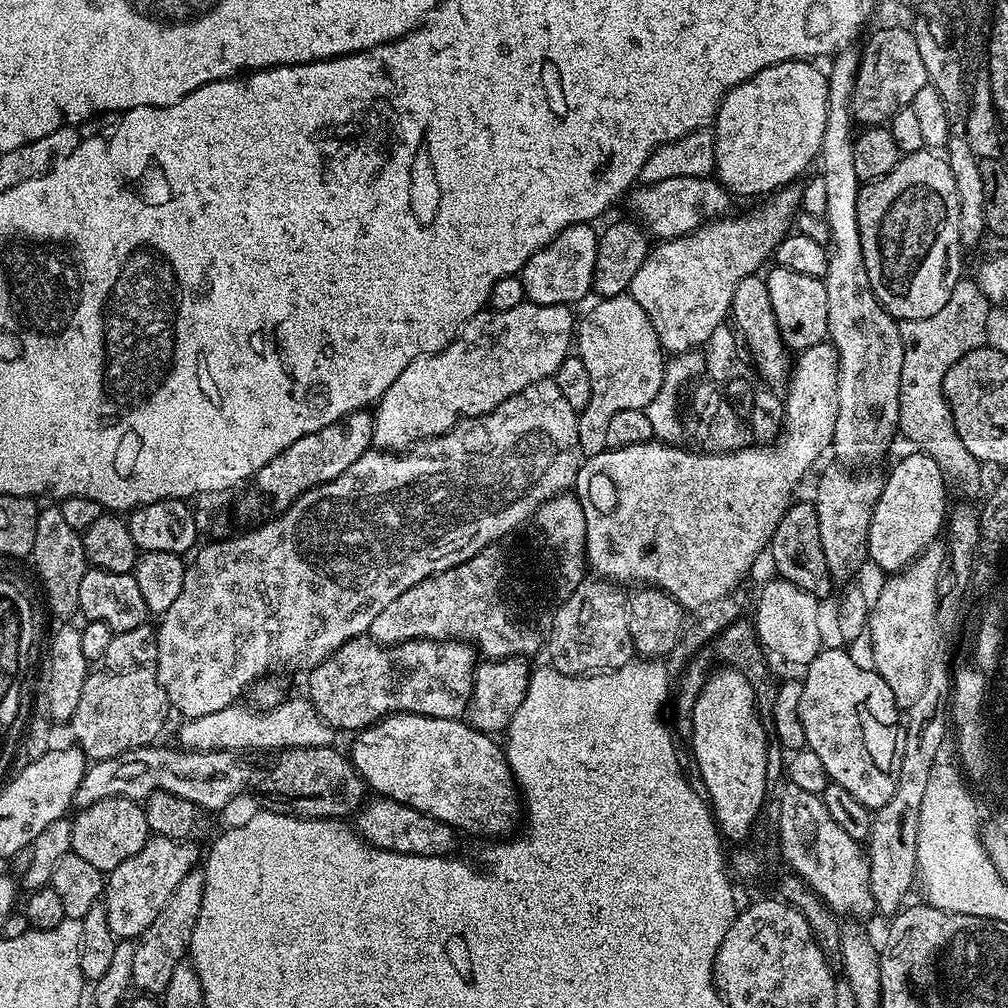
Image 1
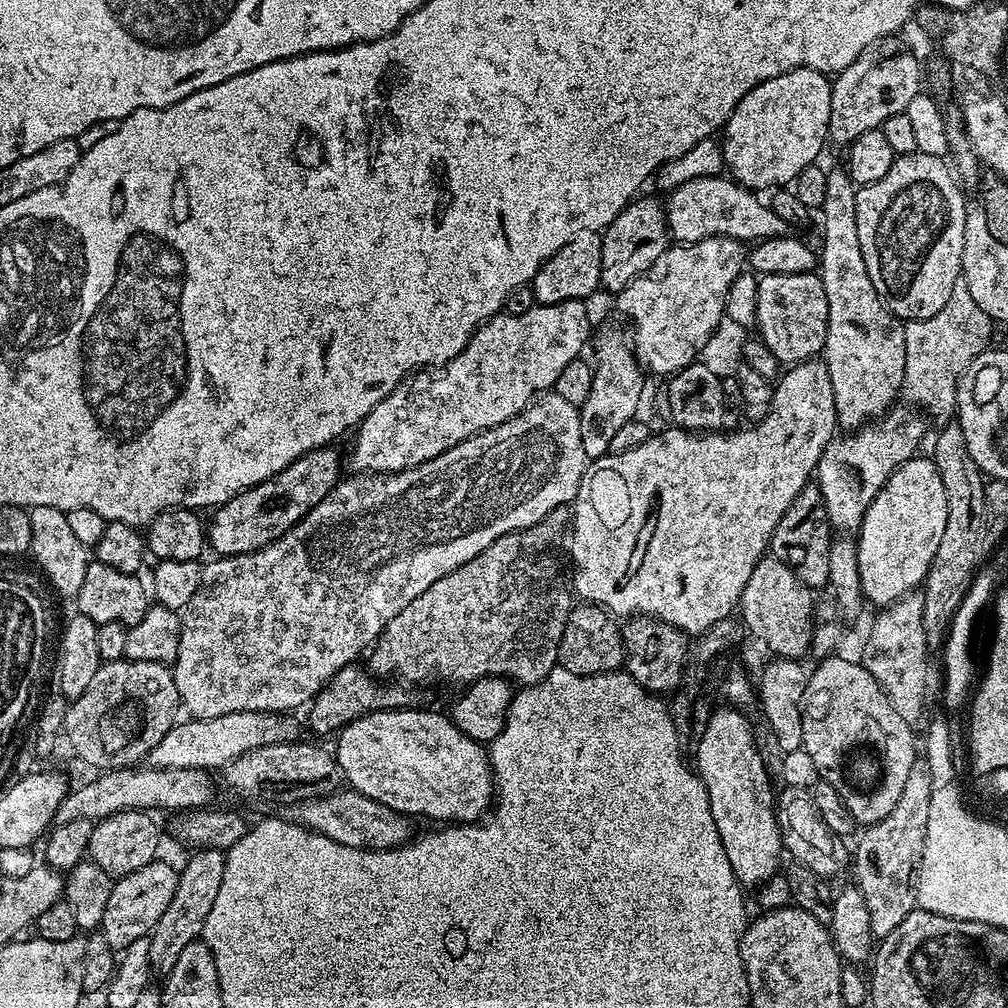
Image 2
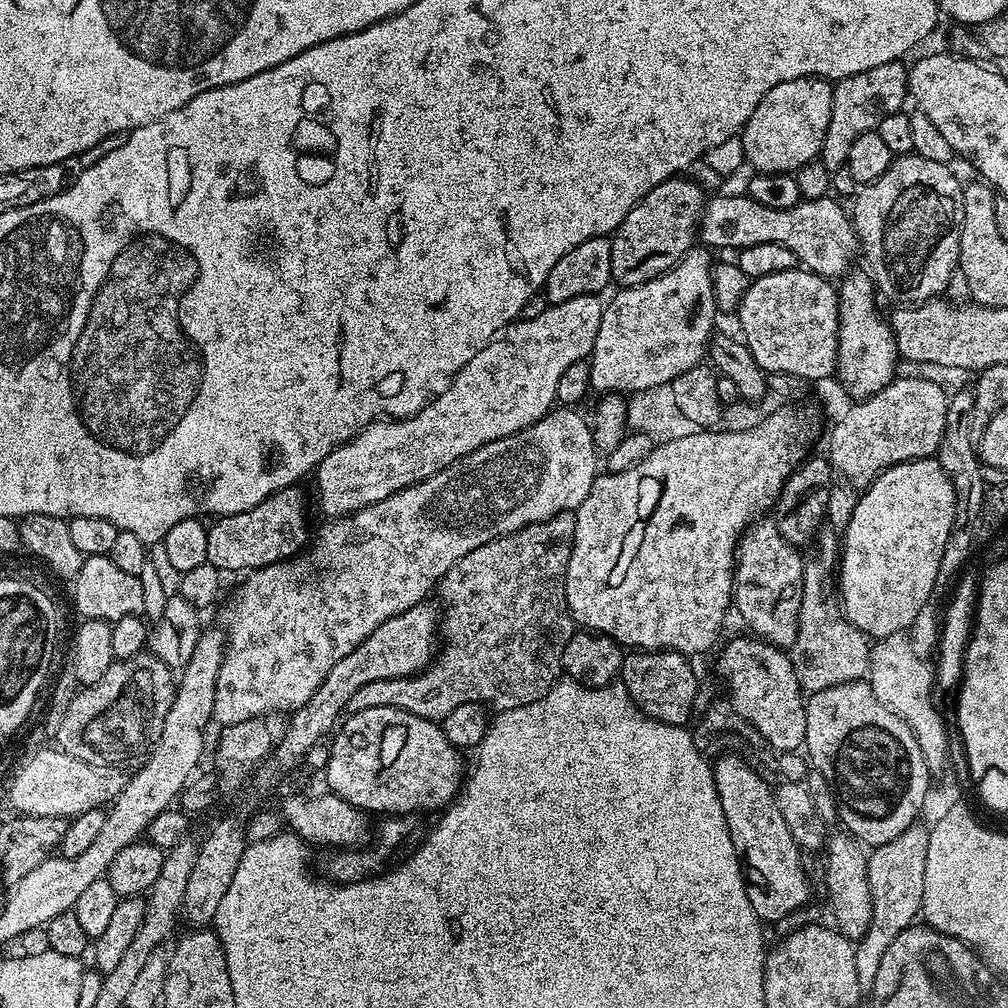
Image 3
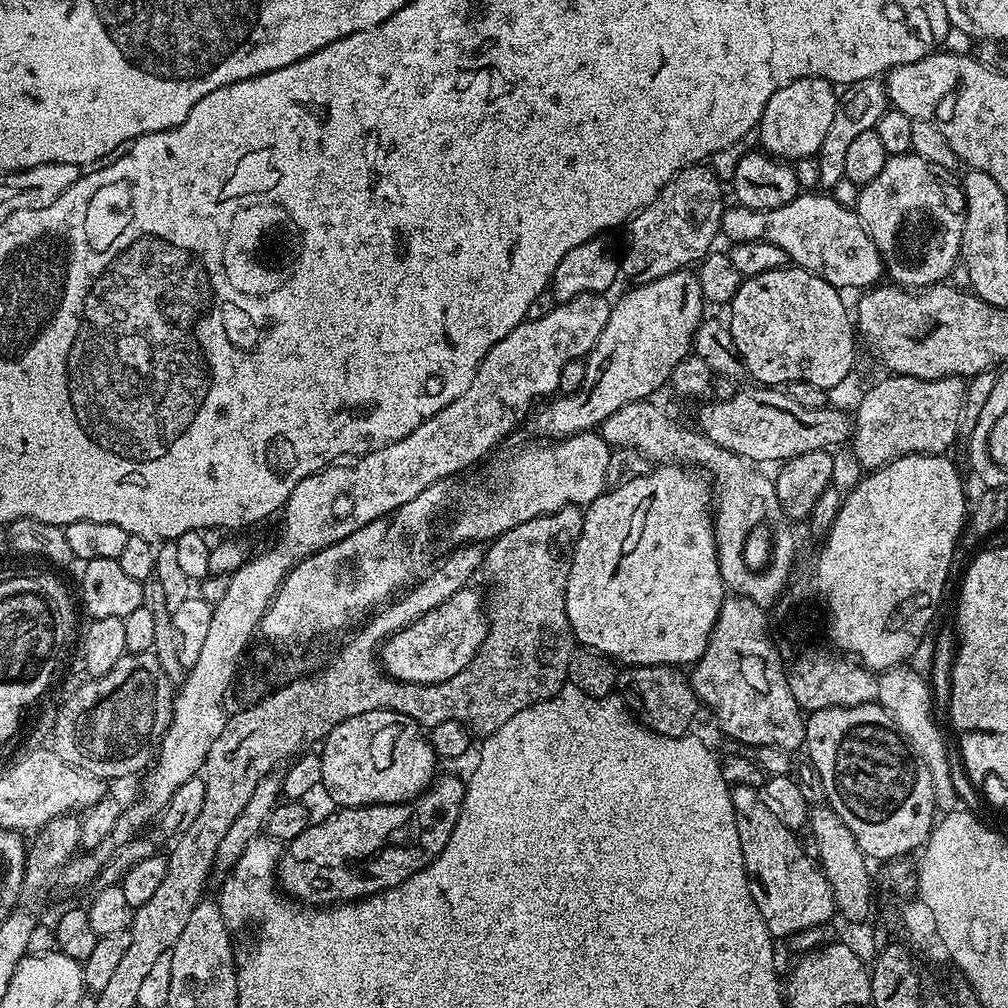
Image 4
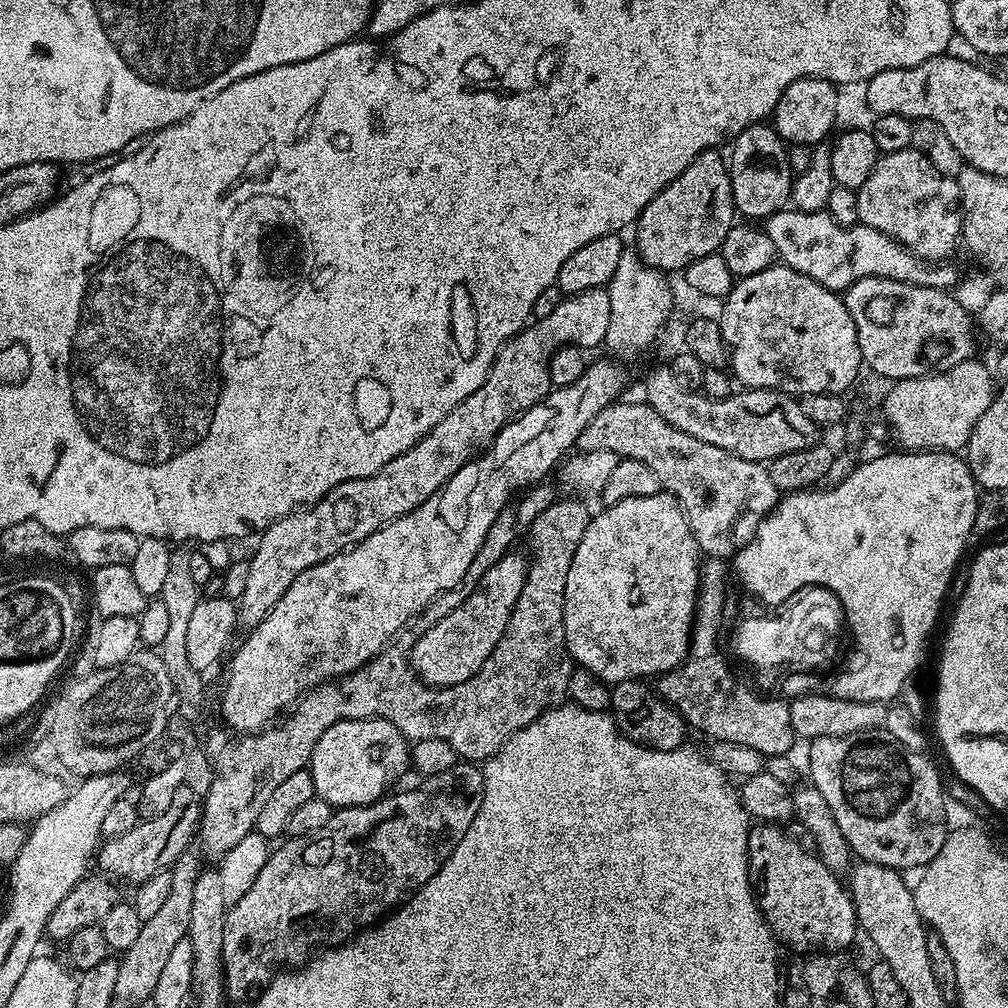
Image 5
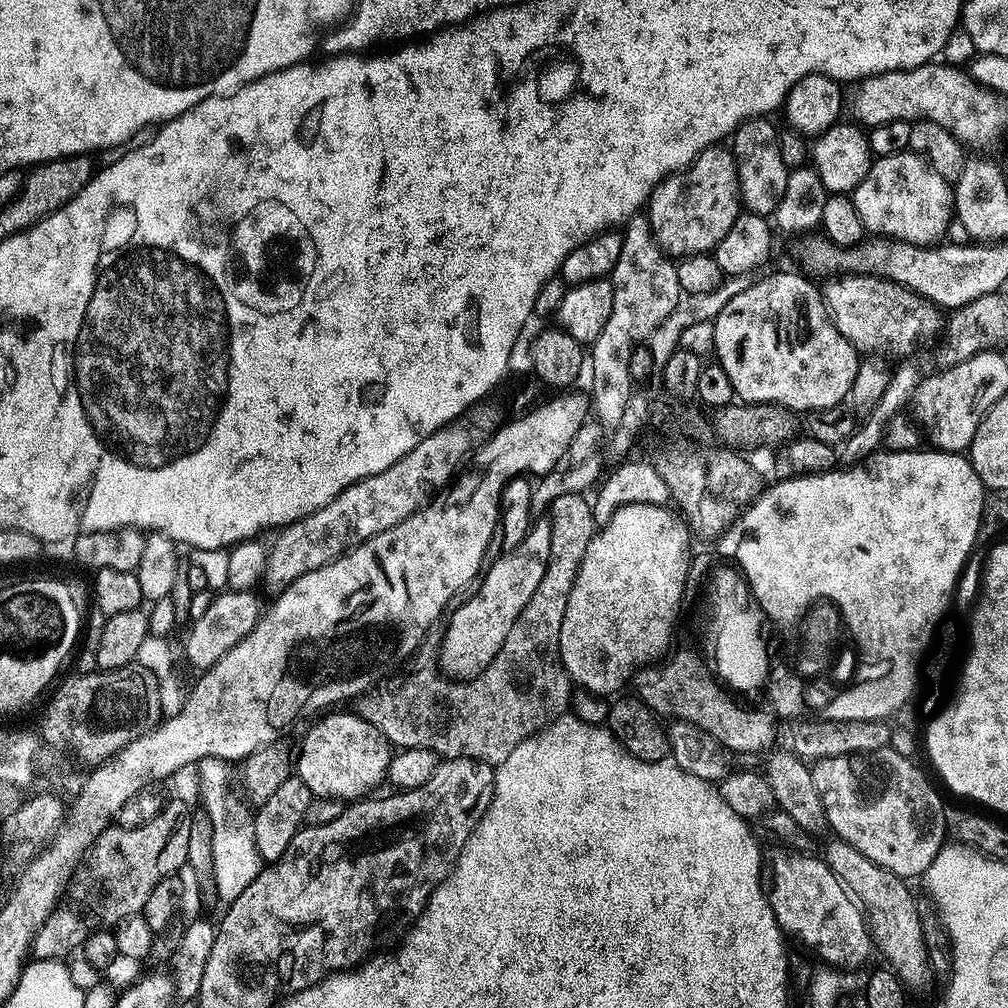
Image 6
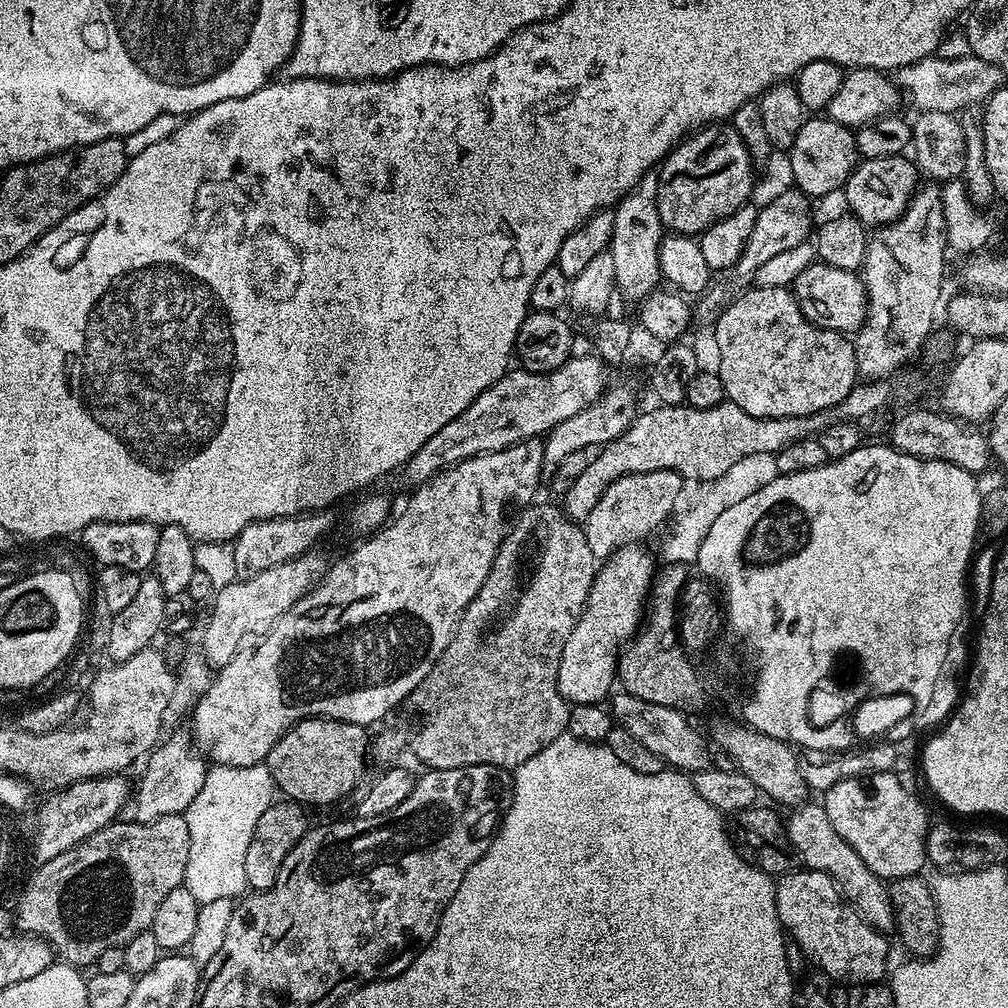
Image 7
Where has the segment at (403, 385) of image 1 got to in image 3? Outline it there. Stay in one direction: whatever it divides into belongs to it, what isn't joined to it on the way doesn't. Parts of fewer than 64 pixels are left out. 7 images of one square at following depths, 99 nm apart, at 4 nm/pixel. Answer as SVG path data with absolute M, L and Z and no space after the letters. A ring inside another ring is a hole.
M599 295L570 298L570 302L549 304L546 310L542 310L542 314L538 314L538 318L519 319L509 324L499 336L489 340L485 348L478 350L478 354L474 354L474 358L470 358L470 362L466 362L466 366L462 366L462 370L449 380L447 390L440 393L439 396L433 396L421 412L415 412L412 416L403 418L381 418L366 425L347 444L339 444L330 454L326 454L326 458L322 458L322 462L314 470L314 477L316 476L316 500L320 503L321 510L328 515L325 517L351 516L352 513L359 512L360 509L370 506L374 502L382 502L382 498L390 498L390 494L394 494L398 490L408 488L412 484L417 484L434 474L438 474L443 468L450 466L456 460L460 460L466 454L470 454L498 438L506 438L510 434L514 434L518 430L538 422L547 412L553 411L554 405L557 403L556 391L558 390L558 381L562 378L563 372L569 366L574 366L574 362L588 360L592 355L592 347L598 338L598 326L602 322L602 314L604 313L605 301L600 299Z

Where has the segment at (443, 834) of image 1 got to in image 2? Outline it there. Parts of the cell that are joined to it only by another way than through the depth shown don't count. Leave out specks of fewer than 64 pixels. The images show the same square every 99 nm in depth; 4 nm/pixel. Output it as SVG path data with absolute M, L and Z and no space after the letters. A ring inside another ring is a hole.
M348 788L338 790L322 799L285 804L281 807L280 816L281 819L292 824L301 824L344 846L368 848L372 852L399 848L409 843L414 836L413 821L404 813L390 810L390 806L382 806L382 802L374 802L374 798L366 798L361 792L353 792Z

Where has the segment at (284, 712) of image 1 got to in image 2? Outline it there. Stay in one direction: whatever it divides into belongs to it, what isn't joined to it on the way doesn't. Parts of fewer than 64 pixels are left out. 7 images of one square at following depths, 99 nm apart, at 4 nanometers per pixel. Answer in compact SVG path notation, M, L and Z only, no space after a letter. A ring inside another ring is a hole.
M235 712L223 715L222 718L206 718L205 720L185 719L177 722L150 750L146 760L153 768L202 768L219 769L234 758L267 744L286 744L297 739L296 724L293 717L279 712Z

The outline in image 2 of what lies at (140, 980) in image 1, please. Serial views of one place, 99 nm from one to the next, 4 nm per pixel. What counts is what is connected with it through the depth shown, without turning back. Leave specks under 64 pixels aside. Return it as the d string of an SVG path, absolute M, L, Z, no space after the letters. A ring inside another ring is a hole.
M201 847L193 851L193 856L178 872L178 886L174 890L174 898L170 898L170 906L162 913L162 918L150 933L150 966L157 977L167 977L177 965L178 954L193 941L199 941L204 934L206 917L214 902L218 899L218 890L222 886L225 853L214 847Z

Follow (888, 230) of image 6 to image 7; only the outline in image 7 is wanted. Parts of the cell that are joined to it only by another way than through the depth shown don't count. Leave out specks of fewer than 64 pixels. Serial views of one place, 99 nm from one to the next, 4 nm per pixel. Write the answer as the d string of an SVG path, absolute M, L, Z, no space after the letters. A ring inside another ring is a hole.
M904 154L873 160L861 159L842 189L842 196L848 199L847 211L865 226L893 224L916 193L916 176L918 169L915 163Z

